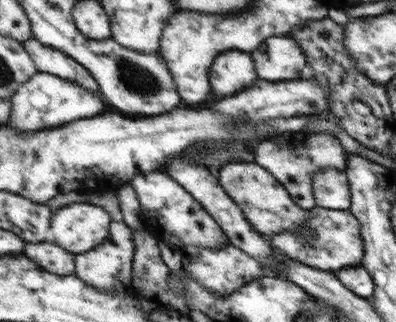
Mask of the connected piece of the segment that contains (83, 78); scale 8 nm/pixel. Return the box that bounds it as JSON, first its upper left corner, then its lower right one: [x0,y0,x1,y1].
[24,38,109,106]

